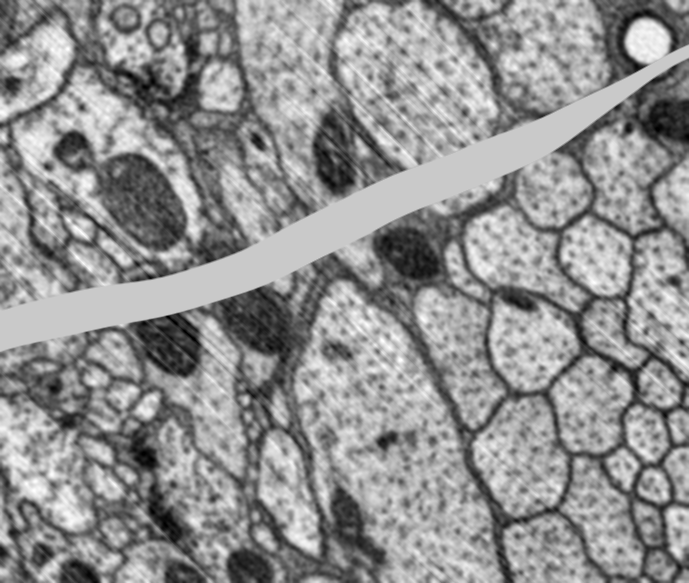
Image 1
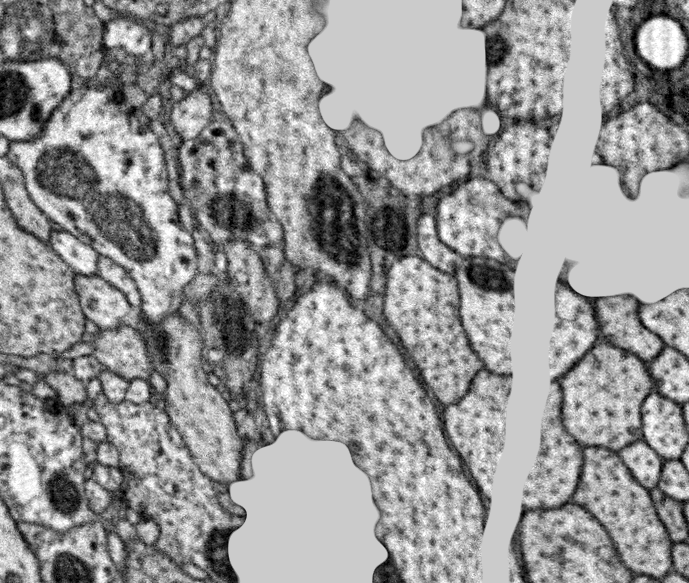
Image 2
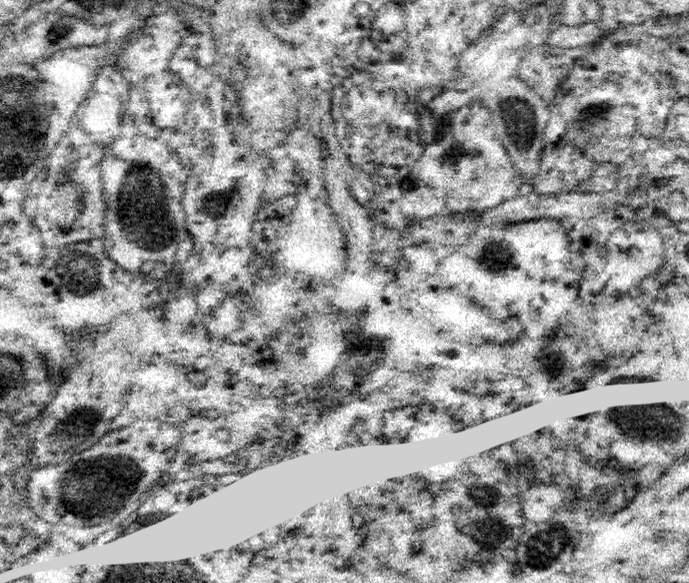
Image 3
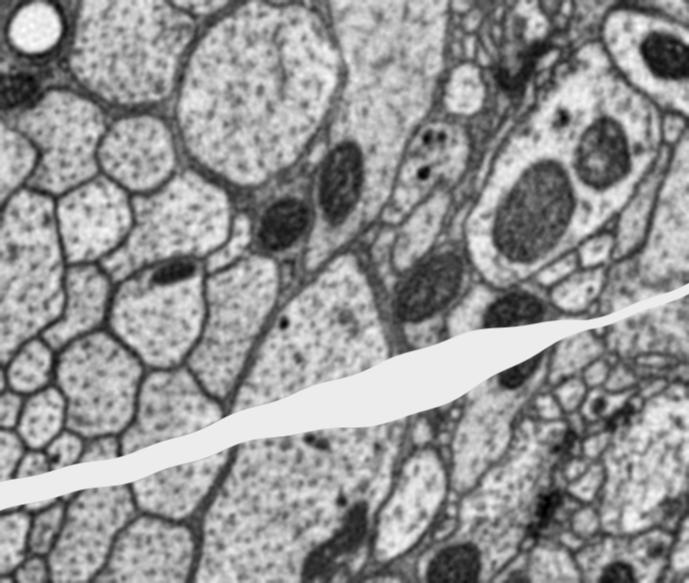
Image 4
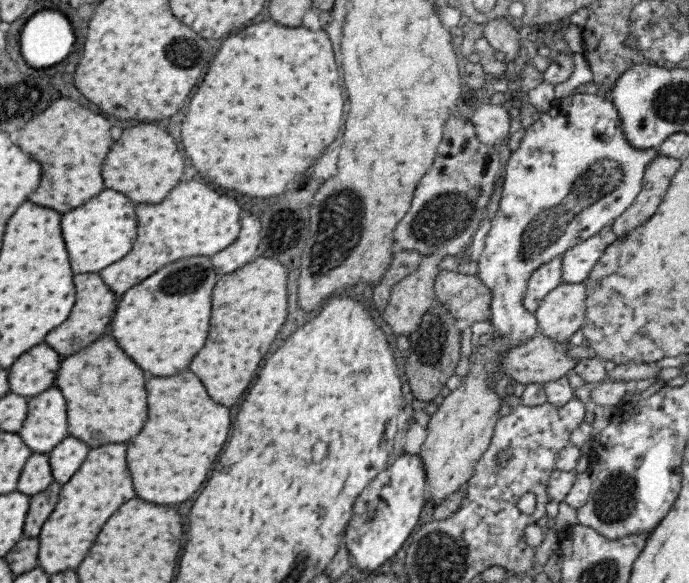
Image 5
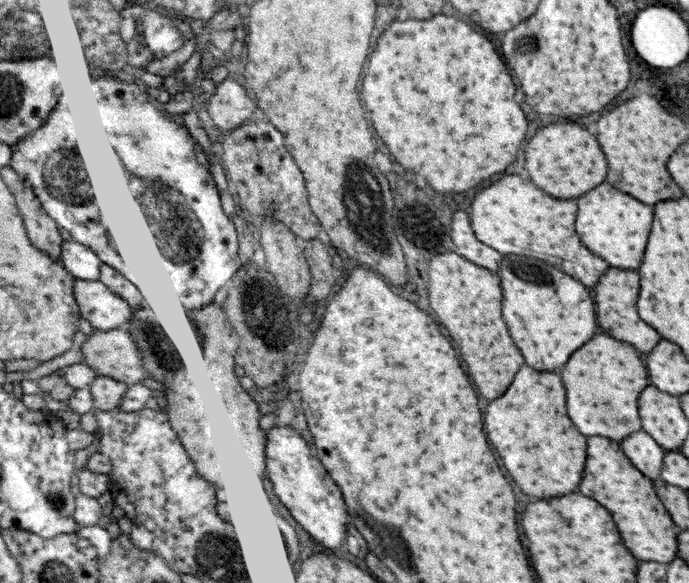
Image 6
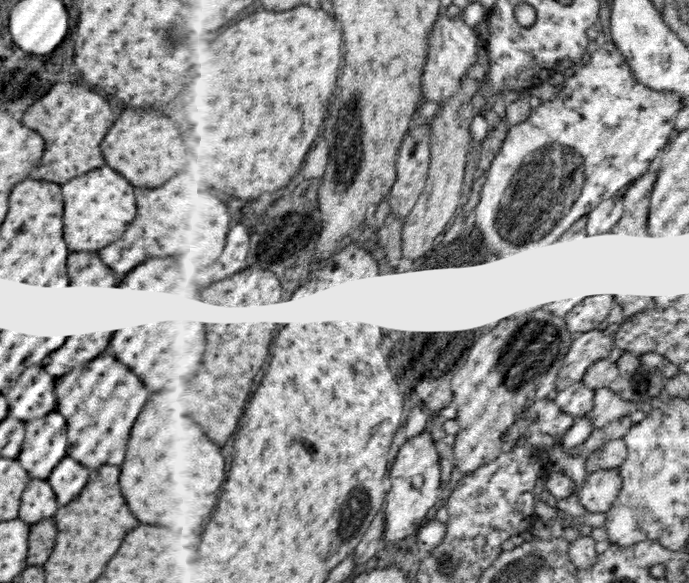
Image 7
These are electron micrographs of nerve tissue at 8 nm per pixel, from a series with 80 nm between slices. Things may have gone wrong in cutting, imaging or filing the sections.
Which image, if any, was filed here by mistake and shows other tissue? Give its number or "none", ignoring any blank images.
3

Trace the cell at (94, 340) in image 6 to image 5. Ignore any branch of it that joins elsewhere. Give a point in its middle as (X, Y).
(539, 360)

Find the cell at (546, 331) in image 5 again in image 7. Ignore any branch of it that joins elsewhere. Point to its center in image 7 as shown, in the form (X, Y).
(591, 310)

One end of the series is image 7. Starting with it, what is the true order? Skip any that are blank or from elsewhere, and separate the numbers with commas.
7, 1, 4, 6, 2, 5

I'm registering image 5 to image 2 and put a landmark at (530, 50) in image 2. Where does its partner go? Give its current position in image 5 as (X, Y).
(142, 53)

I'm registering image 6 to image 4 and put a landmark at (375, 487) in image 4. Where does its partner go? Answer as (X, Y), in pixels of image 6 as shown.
(336, 459)

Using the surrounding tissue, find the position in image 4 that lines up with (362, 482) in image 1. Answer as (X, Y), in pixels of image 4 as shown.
(342, 480)

